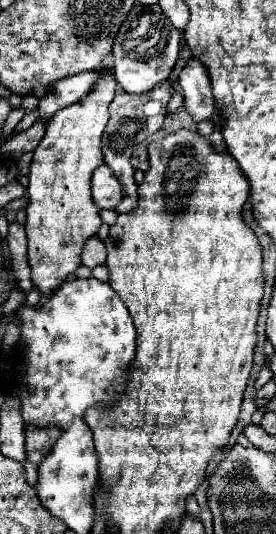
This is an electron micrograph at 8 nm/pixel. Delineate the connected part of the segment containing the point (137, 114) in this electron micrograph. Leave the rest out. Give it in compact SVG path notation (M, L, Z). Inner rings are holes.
M165 82L165 86L157 86L157 90L153 90L153 94L143 94L143 96L135 96L135 94L125 94L119 92L115 96L115 100L109 106L109 122L105 126L105 132L101 136L103 142L103 158L105 164L115 172L115 176L119 178L121 186L123 186L123 202L119 202L115 206L115 212L129 212L133 210L133 206L137 206L137 182L133 178L135 168L131 166L131 154L133 154L133 146L147 140L153 132L157 132L165 120L167 114L167 102L171 98L171 84ZM149 104L155 104L155 110L149 114Z

